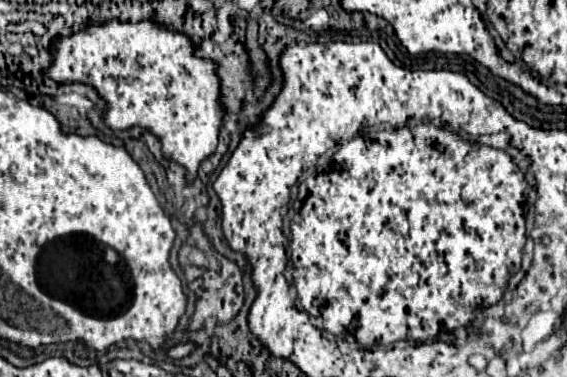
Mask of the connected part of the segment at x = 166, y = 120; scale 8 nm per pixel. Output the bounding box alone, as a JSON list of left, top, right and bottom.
[43,20,225,184]

